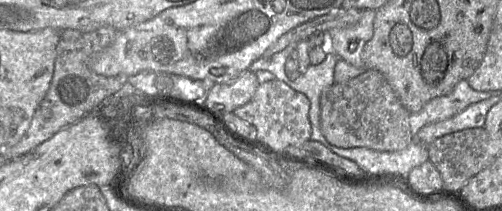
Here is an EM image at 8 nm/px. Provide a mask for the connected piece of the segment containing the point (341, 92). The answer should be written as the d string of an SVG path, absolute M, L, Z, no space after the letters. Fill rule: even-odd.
M368 69L345 83L334 83L324 90L320 97L320 124L327 141L340 148L365 147L377 151L397 151L404 149L413 141L409 125L410 112L401 104L399 98L385 79L374 69Z

